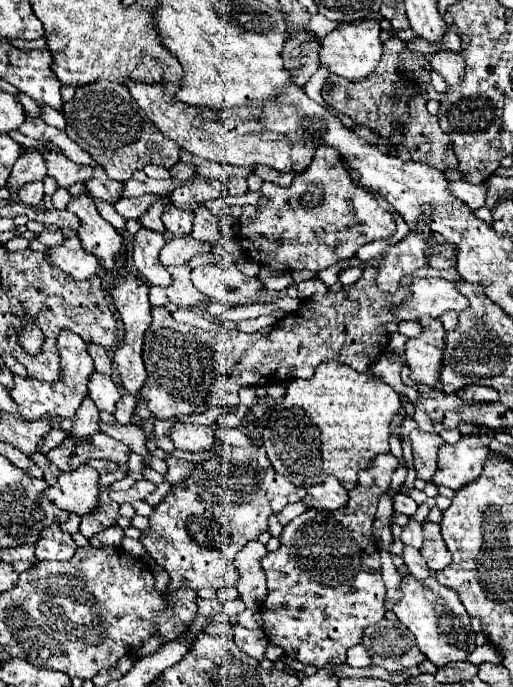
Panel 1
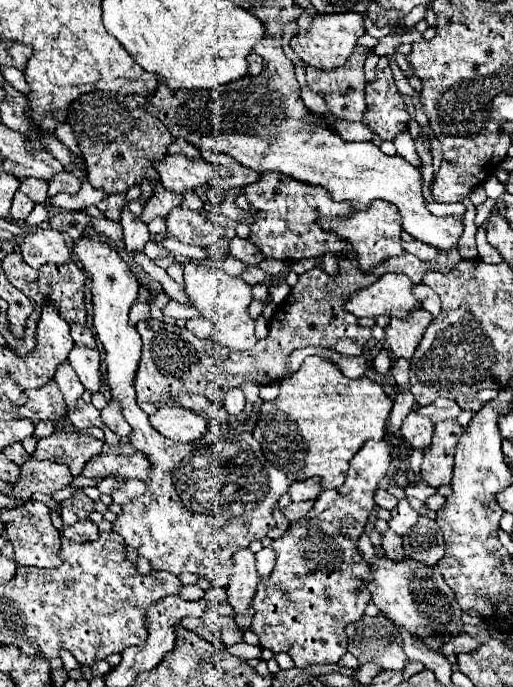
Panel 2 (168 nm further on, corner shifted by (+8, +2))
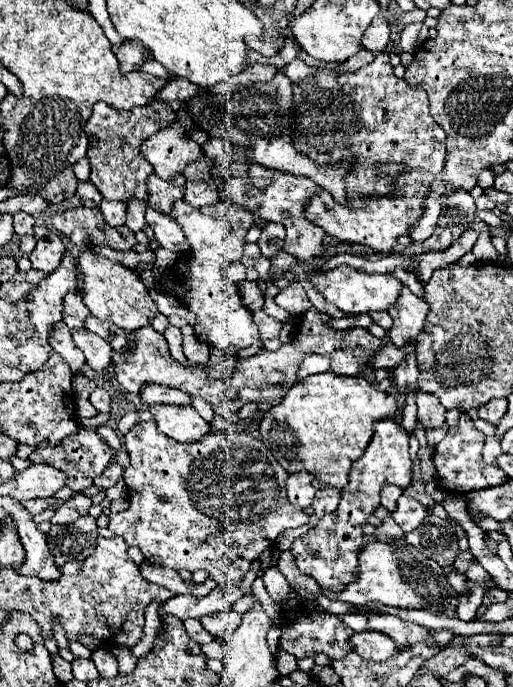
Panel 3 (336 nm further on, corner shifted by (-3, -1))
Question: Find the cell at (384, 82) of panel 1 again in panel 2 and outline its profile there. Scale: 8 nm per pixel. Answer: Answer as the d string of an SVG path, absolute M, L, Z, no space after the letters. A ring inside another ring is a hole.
M356 46L352 50L352 54L348 56L346 64L336 68L336 70L320 70L320 68L306 68L306 82L308 86L320 94L328 106L328 110L344 120L352 120L352 122L360 122L362 114L364 114L364 58L366 52L370 48L364 46Z

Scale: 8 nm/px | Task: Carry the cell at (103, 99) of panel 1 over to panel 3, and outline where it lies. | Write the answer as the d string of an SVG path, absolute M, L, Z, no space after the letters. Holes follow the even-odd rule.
M155 99L149 105L135 109L113 109L107 103L97 103L93 113L85 125L85 133L93 135L95 141L89 145L87 157L91 163L91 181L101 191L101 195L109 201L127 201L131 197L147 201L147 179L153 175L151 163L141 155L141 143L151 135L159 133L163 127L175 121L175 111L169 103Z

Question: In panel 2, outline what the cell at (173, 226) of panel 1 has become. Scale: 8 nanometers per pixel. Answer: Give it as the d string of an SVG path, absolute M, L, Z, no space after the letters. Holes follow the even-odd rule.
M156 184L154 186L154 194L152 198L148 200L148 204L144 206L144 212L142 212L142 222L150 222L158 216L168 216L172 208L176 208L178 204L182 202L182 194L178 192L168 192L164 186Z

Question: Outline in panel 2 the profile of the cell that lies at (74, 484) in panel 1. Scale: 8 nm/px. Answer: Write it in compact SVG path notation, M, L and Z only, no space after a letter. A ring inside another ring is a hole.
M30 458L20 466L18 480L4 494L14 498L16 502L26 502L34 492L52 494L64 486L70 486L70 482L72 482L72 474L68 472L68 468L64 468L64 464L56 464L48 460L40 462Z

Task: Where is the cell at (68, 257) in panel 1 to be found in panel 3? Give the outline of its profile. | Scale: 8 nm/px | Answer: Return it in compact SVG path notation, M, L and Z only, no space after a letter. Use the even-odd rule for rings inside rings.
M35 227L35 237L37 237L37 245L29 255L33 269L45 271L45 273L55 271L55 267L61 263L65 255L65 245L61 237L49 231L47 227Z

